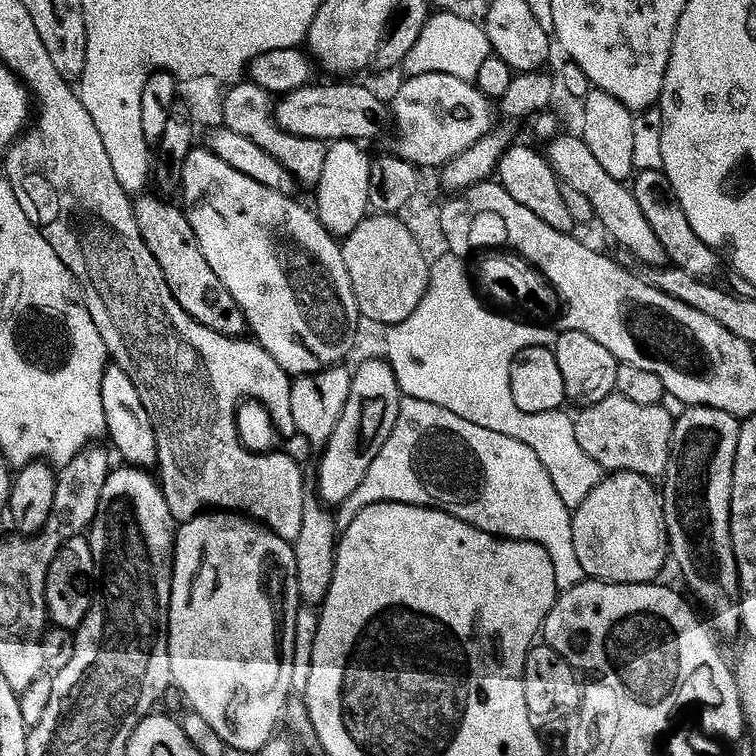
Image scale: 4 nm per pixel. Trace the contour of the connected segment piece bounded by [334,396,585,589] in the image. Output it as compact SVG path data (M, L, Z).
M409 396L401 399L398 418L390 430L390 438L386 438L386 442L382 442L382 450L374 454L374 462L370 462L370 470L366 470L362 482L354 486L354 494L350 494L350 498L343 500L335 509L337 529L350 526L352 519L366 506L385 502L439 508L492 536L529 540L542 545L552 559L557 589L564 584L572 588L585 579L578 554L574 554L572 513L564 505L562 498L558 498L558 490L554 490L554 482L550 482L546 466L538 462L538 454L534 454L534 450L530 450L526 442L518 442L518 438L506 438L506 434L474 426L474 422L466 422L466 418L458 418L458 414L442 410L442 406L434 406L434 402L422 402L422 398Z

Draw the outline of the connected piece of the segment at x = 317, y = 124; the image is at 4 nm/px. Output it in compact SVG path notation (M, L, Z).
M309 82L301 88L283 93L275 101L276 124L295 136L311 140L354 140L365 142L380 136L390 124L390 108L364 84L316 84Z

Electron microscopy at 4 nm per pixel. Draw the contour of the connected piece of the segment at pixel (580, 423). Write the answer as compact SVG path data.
M613 394L593 404L583 405L577 411L580 413L575 413L574 434L582 445L582 450L586 450L586 454L590 454L590 458L594 458L594 462L598 462L601 469L609 473L633 472L649 478L660 478L668 469L668 451L672 449L672 425L674 423L673 413L668 413L664 407L663 403L643 404L633 402L625 396Z

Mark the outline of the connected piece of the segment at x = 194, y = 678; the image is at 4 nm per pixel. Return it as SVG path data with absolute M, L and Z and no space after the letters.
M203 512L183 521L176 531L173 544L171 594L168 597L168 653L170 654L170 678L173 685L182 692L191 711L203 719L222 738L225 747L242 750L245 754L256 754L272 739L275 726L283 715L285 701L290 698L290 688L294 676L294 648L296 646L296 606L298 593L295 576L296 560L291 543L278 538L263 525L229 512Z

